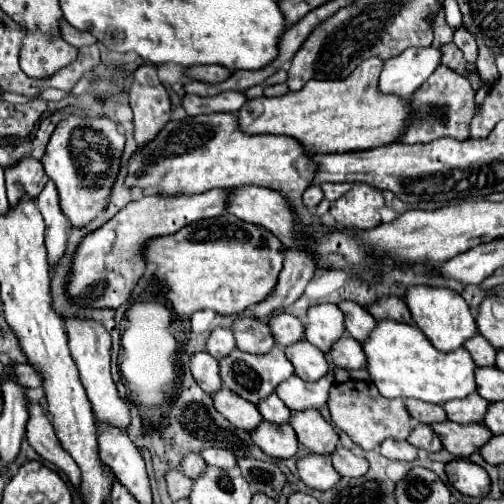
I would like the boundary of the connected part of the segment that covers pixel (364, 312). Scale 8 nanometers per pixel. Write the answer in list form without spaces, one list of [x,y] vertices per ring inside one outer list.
[[[342,301],[342,303],[338,303],[338,307],[346,317],[346,331],[354,339],[364,343],[370,337],[370,333],[374,331],[376,319],[370,315],[370,311],[366,307],[362,307],[354,301]]]

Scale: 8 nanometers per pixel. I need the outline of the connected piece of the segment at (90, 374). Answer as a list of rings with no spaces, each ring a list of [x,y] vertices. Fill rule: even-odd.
[[[70,319],[70,321],[66,321],[66,333],[68,333],[68,345],[70,345],[72,359],[78,365],[80,379],[82,379],[86,395],[92,403],[94,417],[98,421],[112,423],[120,429],[126,429],[130,423],[130,409],[128,409],[128,403],[118,397],[116,385],[110,377],[110,335],[108,335],[108,331],[96,321]]]

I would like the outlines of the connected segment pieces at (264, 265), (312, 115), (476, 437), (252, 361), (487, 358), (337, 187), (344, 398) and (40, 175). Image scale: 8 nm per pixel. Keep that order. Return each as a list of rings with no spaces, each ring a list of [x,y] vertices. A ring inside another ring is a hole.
[[[230,213],[196,221],[172,235],[148,239],[144,245],[144,259],[156,265],[154,277],[168,287],[168,301],[178,317],[190,317],[200,309],[212,309],[218,315],[242,315],[272,291],[284,253],[286,247],[276,235]]]
[[[366,59],[342,81],[310,81],[300,91],[288,91],[282,97],[256,97],[250,99],[238,111],[238,127],[248,135],[260,133],[274,133],[274,135],[288,135],[302,143],[304,151],[308,153],[346,153],[346,151],[364,151],[366,147],[378,147],[380,143],[394,143],[402,131],[406,129],[408,119],[408,101],[394,99],[394,95],[380,95],[376,81],[380,75],[382,59]]]
[[[442,421],[432,425],[432,429],[442,439],[444,449],[462,459],[468,459],[474,451],[486,445],[488,439],[492,439],[492,431],[488,431],[488,427],[482,423],[460,425],[454,421]]]
[[[276,345],[276,351],[272,351],[272,355],[248,355],[248,353],[236,349],[236,351],[232,351],[232,355],[224,357],[220,361],[220,375],[222,375],[222,383],[226,389],[238,393],[240,397],[244,397],[250,403],[258,403],[260,399],[266,399],[268,395],[272,395],[282,381],[286,381],[290,375],[294,375],[294,367],[286,359],[284,349],[280,345]]]
[[[474,335],[472,339],[468,339],[468,343],[464,343],[464,347],[470,351],[470,355],[478,367],[496,365],[496,349],[482,335]]]
[[[322,183],[322,191],[324,197],[328,201],[336,201],[340,199],[344,193],[348,193],[352,189],[352,183]]]
[[[350,379],[346,383],[334,383],[328,399],[332,421],[364,451],[372,451],[386,439],[408,439],[412,433],[412,417],[404,405],[404,399],[386,399],[380,395],[374,383]]]
[[[30,155],[22,157],[18,163],[6,167],[8,201],[16,203],[16,199],[20,199],[20,191],[26,191],[28,195],[36,197],[42,191],[46,181],[48,181],[48,175],[44,173],[42,163]],[[16,183],[20,183],[20,189]]]

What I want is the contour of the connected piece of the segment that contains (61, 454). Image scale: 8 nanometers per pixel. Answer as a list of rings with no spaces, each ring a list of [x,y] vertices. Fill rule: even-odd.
[[[30,401],[30,419],[26,427],[26,437],[40,457],[54,463],[58,469],[66,471],[76,493],[80,495],[80,469],[76,467],[68,451],[64,451],[64,447],[60,445],[50,419],[44,415],[42,407],[36,401]]]

